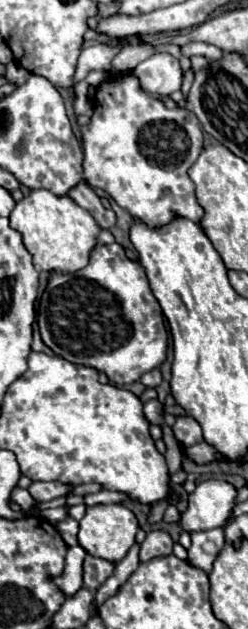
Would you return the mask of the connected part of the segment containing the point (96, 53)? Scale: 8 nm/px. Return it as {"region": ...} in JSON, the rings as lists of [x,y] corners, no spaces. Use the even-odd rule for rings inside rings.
{"region":[[[105,43],[83,49],[79,55],[79,61],[77,61],[77,69],[75,69],[75,83],[83,81],[87,77],[87,73],[93,69],[105,69],[107,71],[111,67],[111,59],[115,57],[115,53],[119,49],[121,49],[121,45],[109,47]]]}

